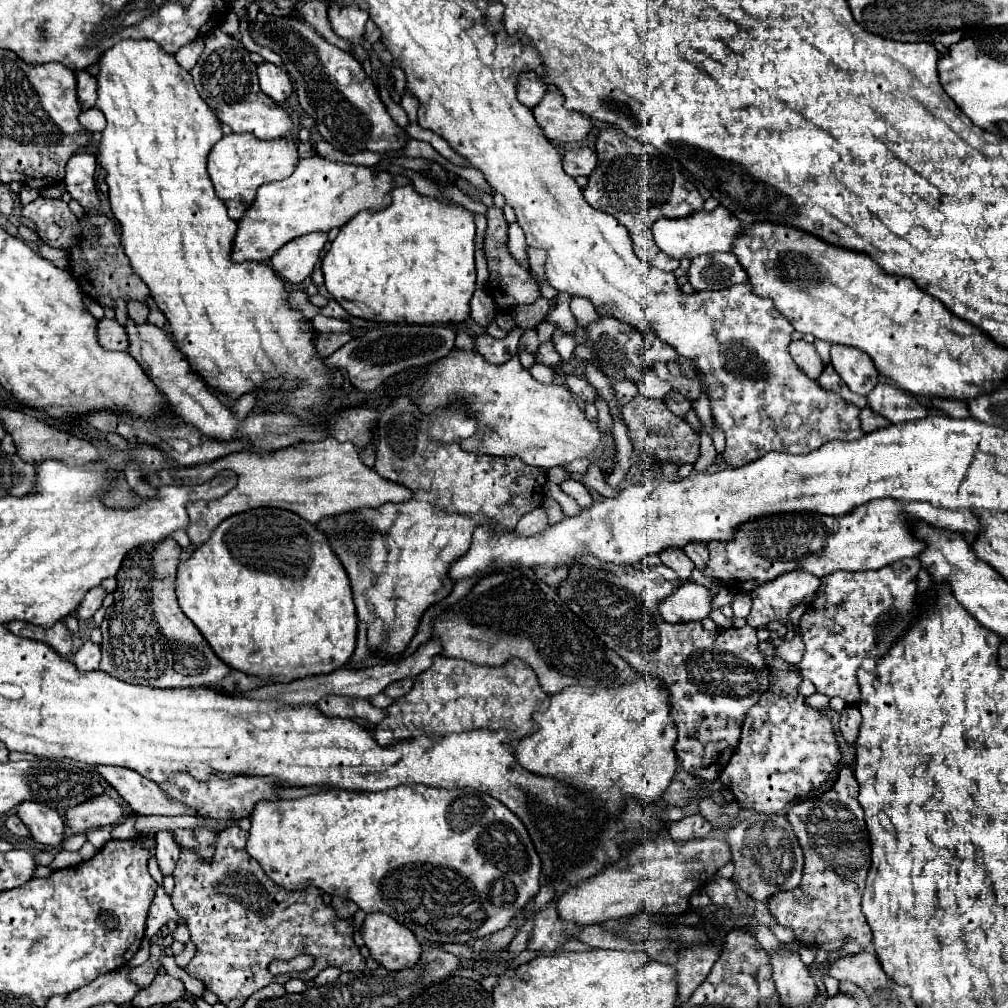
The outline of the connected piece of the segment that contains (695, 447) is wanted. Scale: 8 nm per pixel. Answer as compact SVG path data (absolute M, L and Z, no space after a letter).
M637 393L633 401L621 407L621 417L629 429L629 439L635 439L635 449L645 455L655 455L659 461L671 461L675 465L695 463L699 457L699 437L685 423L685 419L673 415L667 405L645 405L645 395Z

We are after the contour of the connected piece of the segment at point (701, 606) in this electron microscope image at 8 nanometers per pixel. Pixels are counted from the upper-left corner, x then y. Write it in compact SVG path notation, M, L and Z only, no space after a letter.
M683 583L659 603L659 613L667 623L703 621L711 611L711 595L699 583Z

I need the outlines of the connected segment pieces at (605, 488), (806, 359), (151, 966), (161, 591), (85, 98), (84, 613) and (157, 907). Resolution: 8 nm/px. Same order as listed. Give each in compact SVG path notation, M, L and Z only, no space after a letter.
M589 467L581 483L583 483L585 487L589 487L589 489L597 489L603 497L613 497L613 495L617 495L617 491L619 491L619 489L613 489L613 487L609 487L609 485L605 483L605 477L603 477L603 473L599 471L599 467Z
M793 341L789 345L789 351L791 351L791 357L793 361L797 363L797 367L811 379L817 379L823 371L823 361L821 357L817 355L815 347L807 341Z
M151 959L151 961L147 961L147 963L139 965L139 967L133 967L131 969L131 979L139 981L141 987L147 987L155 979L157 969L159 969L159 961L157 959Z
M165 539L163 543L141 545L131 551L121 569L117 571L117 589L115 603L107 609L107 615L101 623L103 631L103 659L99 669L107 671L113 677L119 677L129 683L149 685L149 687L191 687L191 685L217 685L221 679L231 673L231 667L223 663L209 647L201 631L187 619L181 611L175 597L175 571L179 565L181 547L173 539Z
M77 71L77 99L81 109L91 109L95 105L95 77L87 71Z
M103 587L89 589L89 591L85 593L85 597L81 599L81 603L79 603L79 607L77 607L77 611L75 611L77 619L91 619L91 617L93 617L93 613L101 607L101 601L103 601L103 597L105 597L105 595L107 595L107 593L105 593L105 589L103 589Z
M157 885L155 891L155 899L151 903L149 909L149 917L147 917L147 929L145 929L145 937L151 939L155 933L159 933L161 925L165 925L169 919L179 919L173 905L171 905L171 897L165 893L163 885Z

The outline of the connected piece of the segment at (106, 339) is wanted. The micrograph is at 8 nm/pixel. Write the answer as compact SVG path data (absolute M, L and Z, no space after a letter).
M101 319L97 323L97 337L99 337L99 343L107 349L127 351L127 347L129 347L125 329L117 321L111 321L111 319Z

